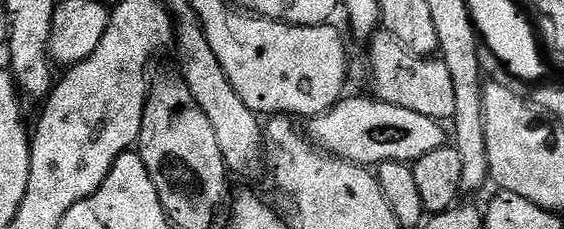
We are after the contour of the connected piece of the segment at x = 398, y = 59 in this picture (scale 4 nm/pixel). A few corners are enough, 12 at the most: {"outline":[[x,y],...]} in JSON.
{"outline":[[369,39],[373,97],[449,123],[448,64]]}

